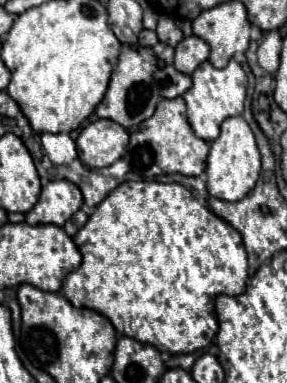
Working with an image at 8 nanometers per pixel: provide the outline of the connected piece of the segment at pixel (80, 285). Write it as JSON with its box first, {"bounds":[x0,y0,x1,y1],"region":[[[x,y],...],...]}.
{"bounds":[61,181,247,353],"region":[[[125,181],[121,185],[117,185],[97,207],[95,213],[89,217],[89,221],[77,231],[77,235],[73,237],[75,245],[79,247],[81,255],[83,255],[83,263],[77,271],[69,273],[63,279],[63,287],[61,293],[65,293],[65,297],[75,305],[75,307],[89,307],[93,311],[99,311],[101,315],[105,315],[113,327],[117,329],[119,335],[129,335],[131,339],[137,339],[141,343],[149,343],[153,347],[157,347],[159,351],[169,351],[169,353],[193,353],[197,349],[207,347],[215,335],[217,335],[217,319],[215,319],[215,299],[217,295],[241,295],[241,291],[245,291],[245,283],[247,283],[247,251],[243,247],[243,239],[241,233],[237,229],[233,229],[225,219],[217,217],[213,211],[209,211],[205,205],[201,205],[187,187],[183,187],[181,183],[159,183],[159,181]]]}

